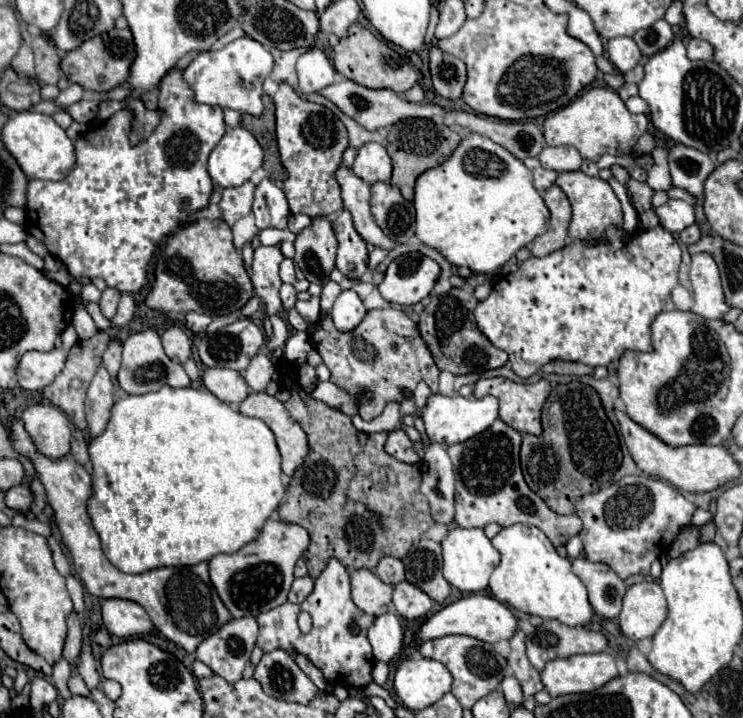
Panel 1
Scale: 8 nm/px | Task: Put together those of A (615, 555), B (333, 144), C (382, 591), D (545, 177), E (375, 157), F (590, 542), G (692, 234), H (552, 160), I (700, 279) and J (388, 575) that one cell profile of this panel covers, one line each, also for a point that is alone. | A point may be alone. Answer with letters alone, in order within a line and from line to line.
A F
B
C
D
E
G
H
I
J

